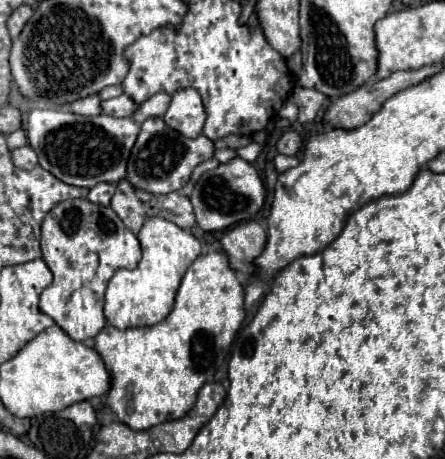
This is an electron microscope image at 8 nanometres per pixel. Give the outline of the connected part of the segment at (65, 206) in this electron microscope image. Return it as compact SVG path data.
M68 199L58 203L42 221L42 259L54 275L50 287L46 287L40 295L38 309L54 319L58 327L62 327L74 341L84 341L88 337L96 337L106 325L104 319L104 291L108 281L118 269L134 269L140 261L140 243L132 231L126 229L122 219L110 209L96 205L88 199Z

